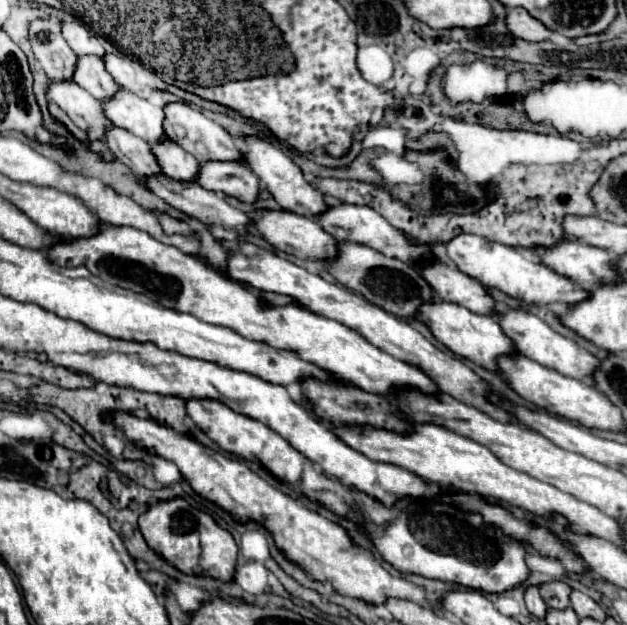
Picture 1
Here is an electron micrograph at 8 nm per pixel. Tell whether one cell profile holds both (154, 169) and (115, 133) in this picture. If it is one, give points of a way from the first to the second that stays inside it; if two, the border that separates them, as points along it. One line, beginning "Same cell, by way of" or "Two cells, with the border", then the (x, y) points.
Same cell, by way of (135, 153)

